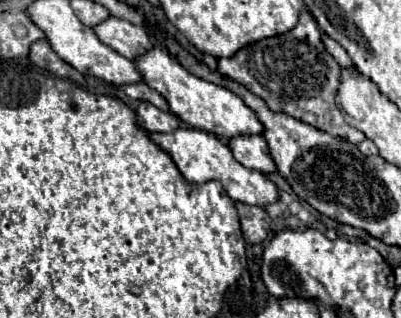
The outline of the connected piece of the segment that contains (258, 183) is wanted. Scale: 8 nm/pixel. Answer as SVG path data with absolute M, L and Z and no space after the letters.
M183 125L171 133L149 133L149 131L145 131L145 133L151 137L151 141L155 145L159 145L173 159L173 163L177 165L177 169L189 183L219 181L233 201L241 201L247 205L265 207L269 203L277 201L277 187L263 173L243 167L233 157L231 149L215 135L205 133L201 129L193 129L193 127L183 127Z

